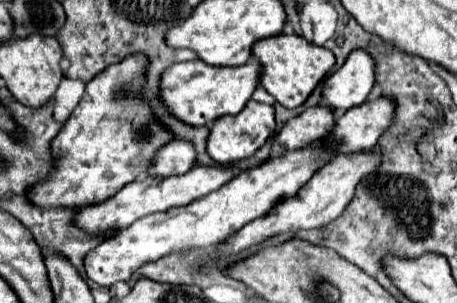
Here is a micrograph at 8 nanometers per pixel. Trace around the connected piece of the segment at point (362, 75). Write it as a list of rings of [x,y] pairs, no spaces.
[[[353,50],[345,64],[323,84],[321,96],[327,102],[327,108],[341,112],[361,106],[375,84],[373,72],[373,58],[365,50]]]

